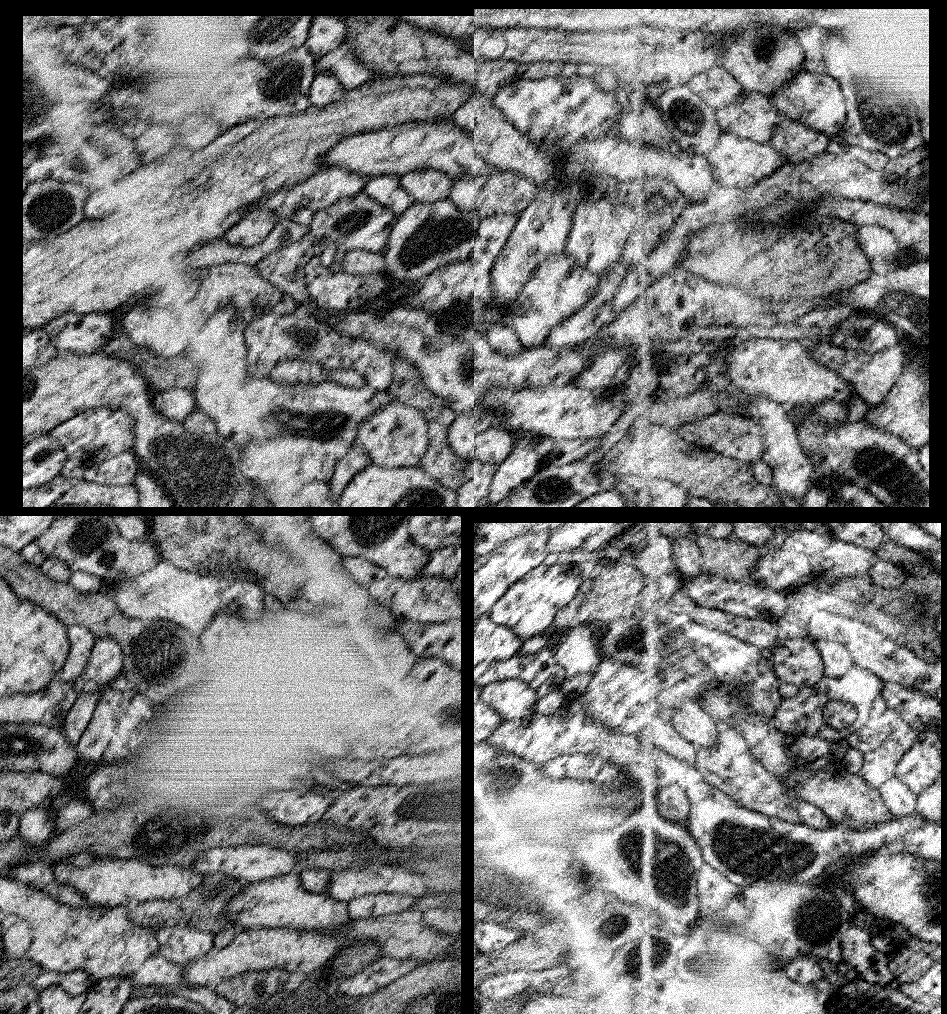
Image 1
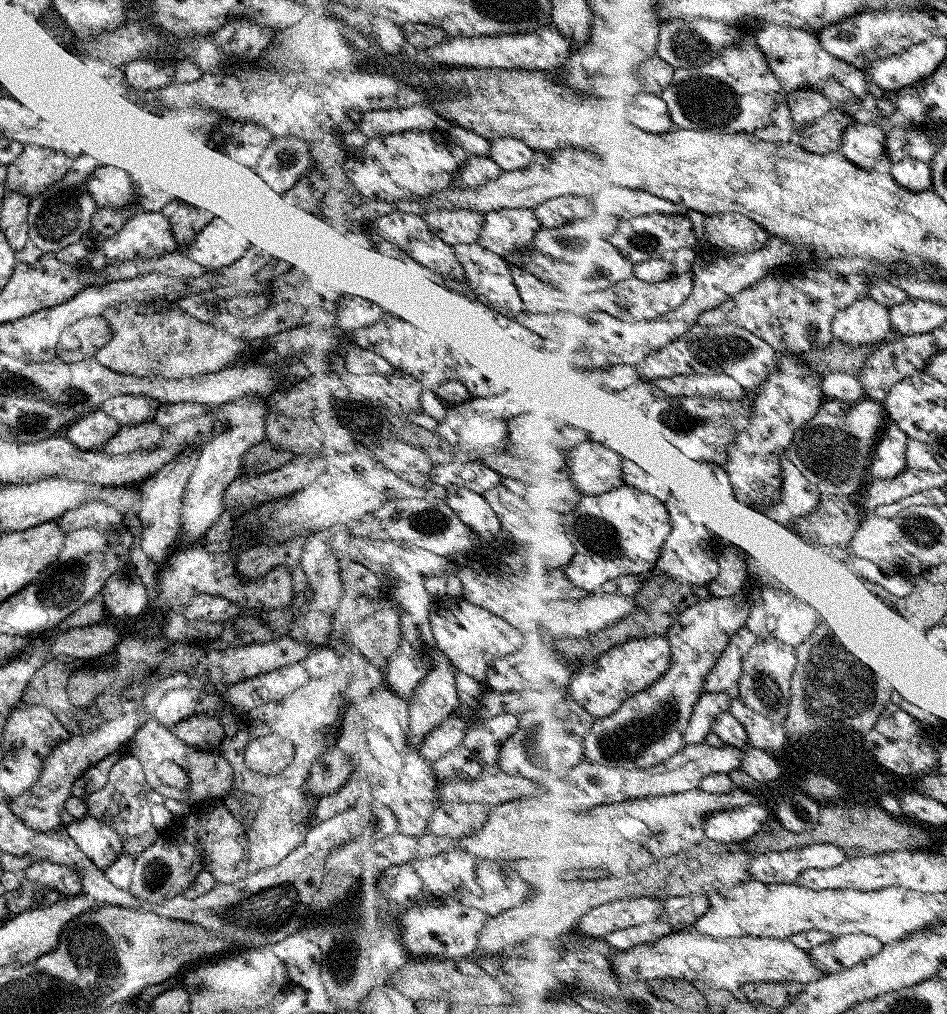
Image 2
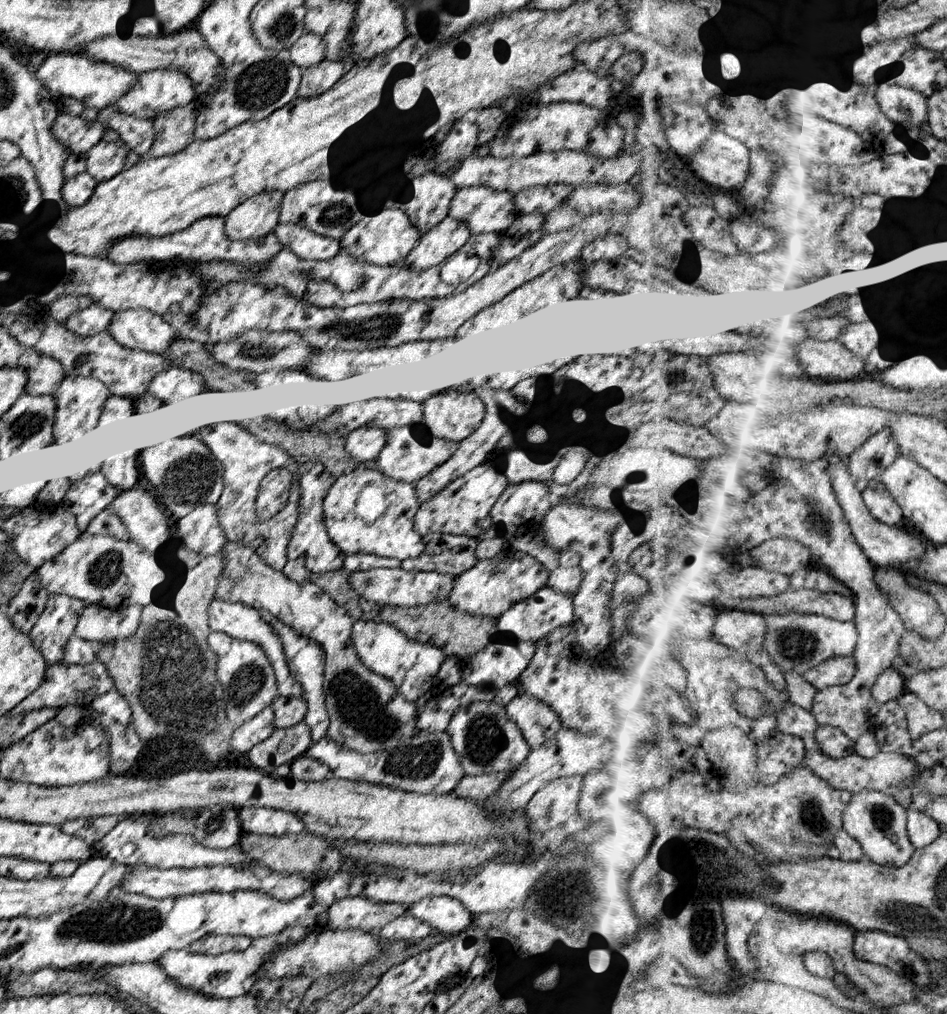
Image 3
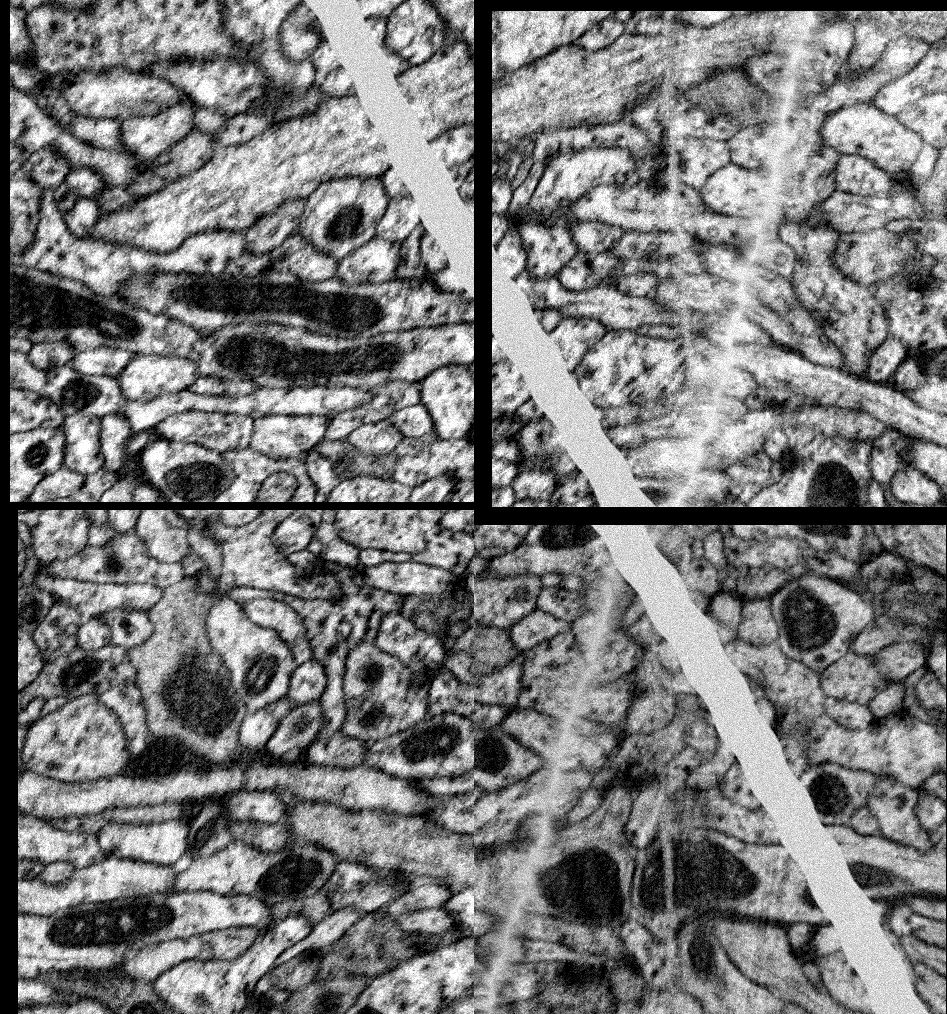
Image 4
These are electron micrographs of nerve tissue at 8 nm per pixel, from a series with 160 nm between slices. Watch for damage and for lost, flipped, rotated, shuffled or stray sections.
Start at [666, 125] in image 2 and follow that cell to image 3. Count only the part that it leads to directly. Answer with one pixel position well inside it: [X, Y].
[321, 77]

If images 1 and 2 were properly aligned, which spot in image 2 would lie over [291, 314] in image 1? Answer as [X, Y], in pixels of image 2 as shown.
[712, 322]

